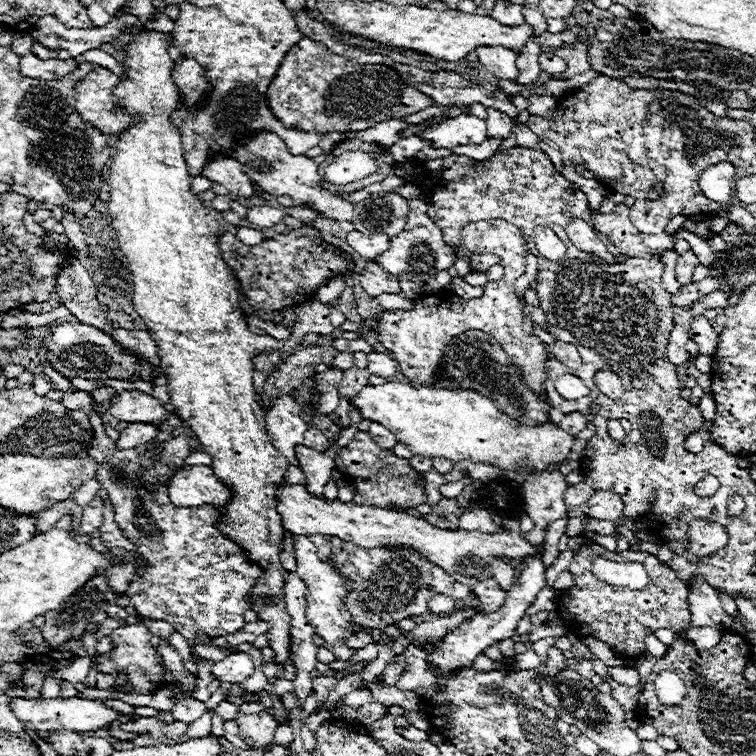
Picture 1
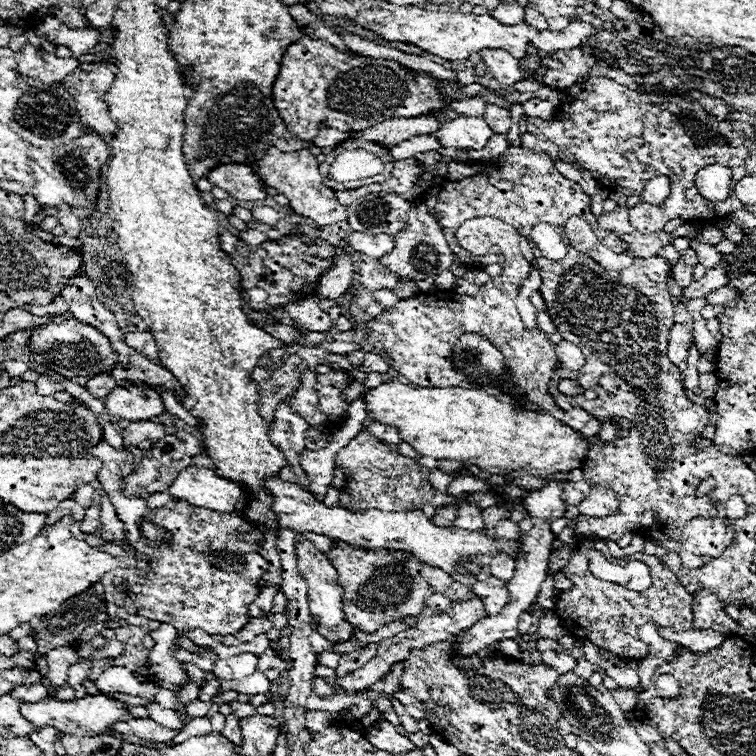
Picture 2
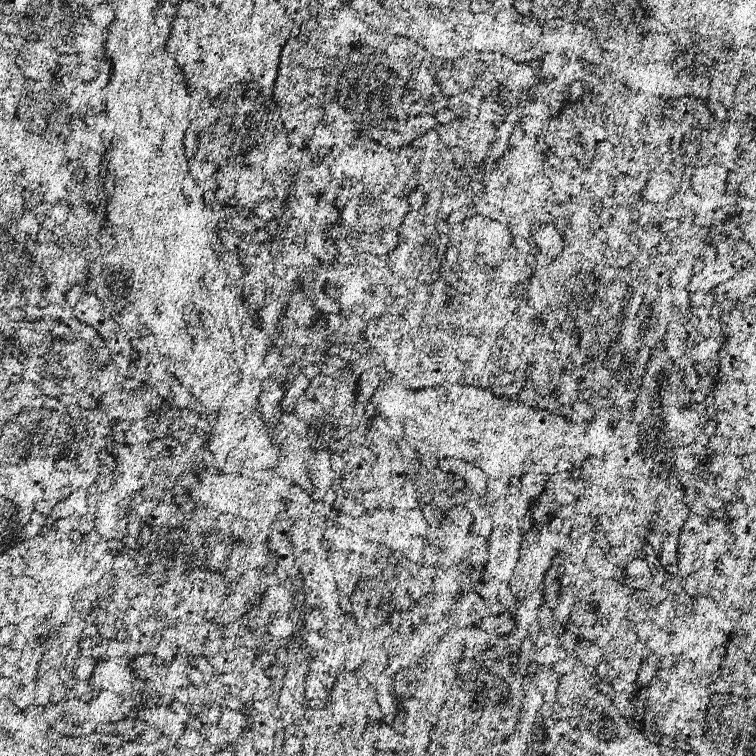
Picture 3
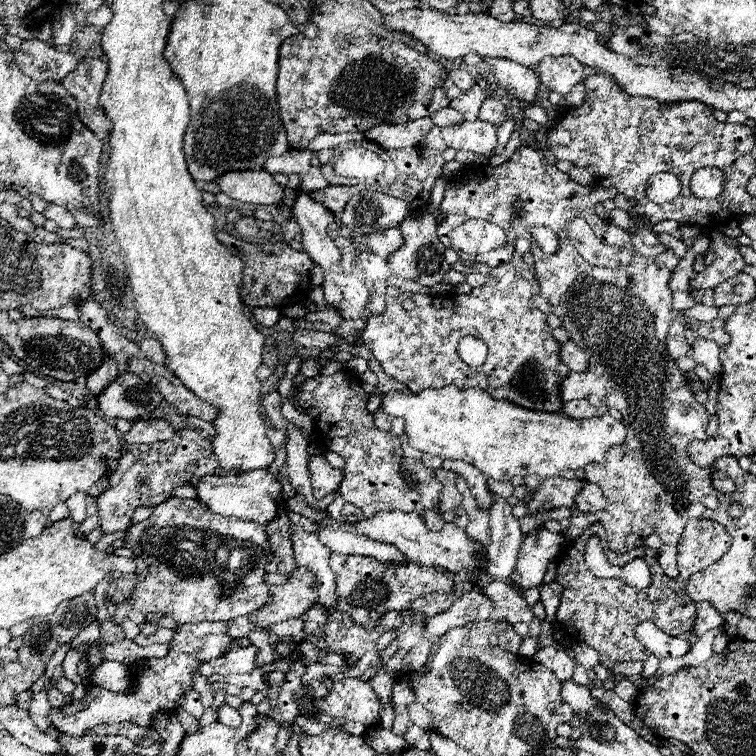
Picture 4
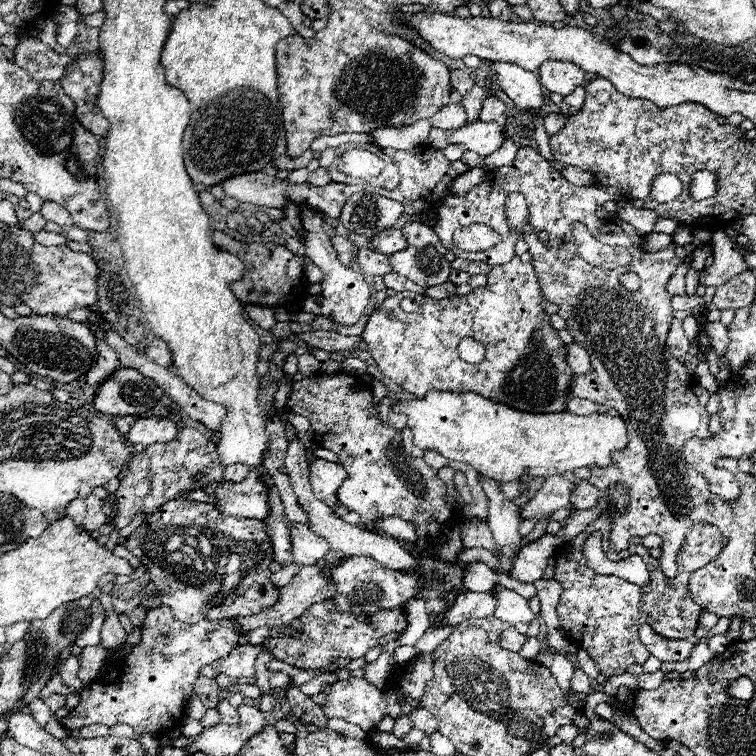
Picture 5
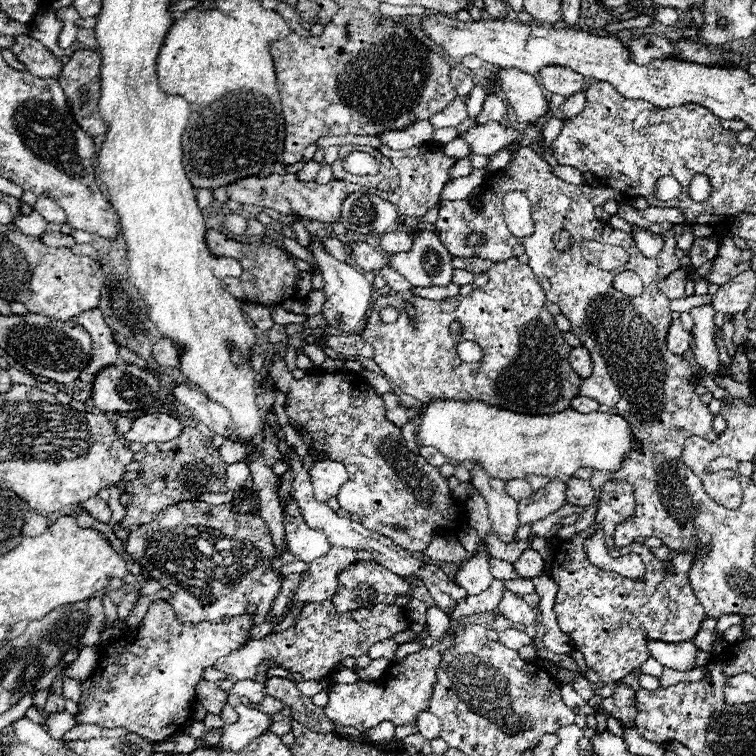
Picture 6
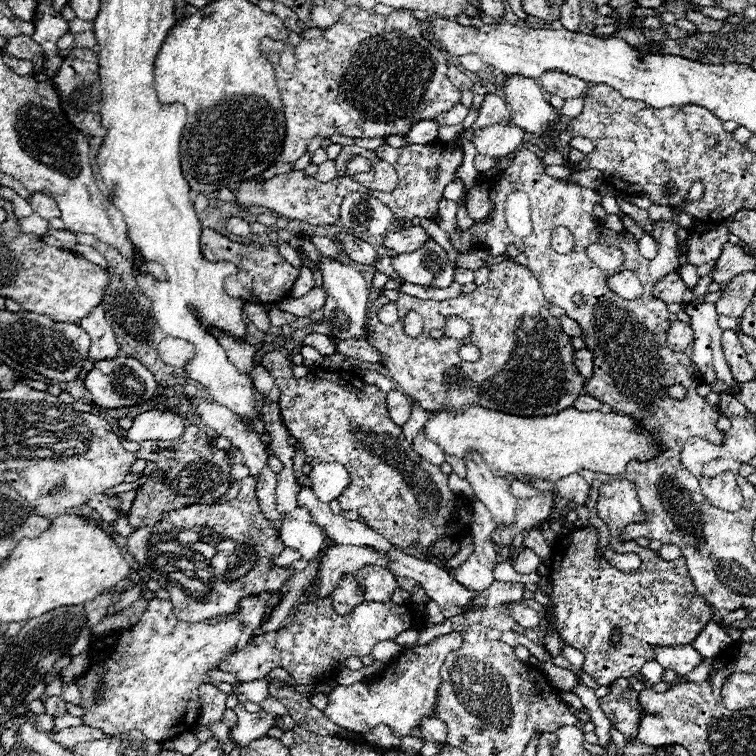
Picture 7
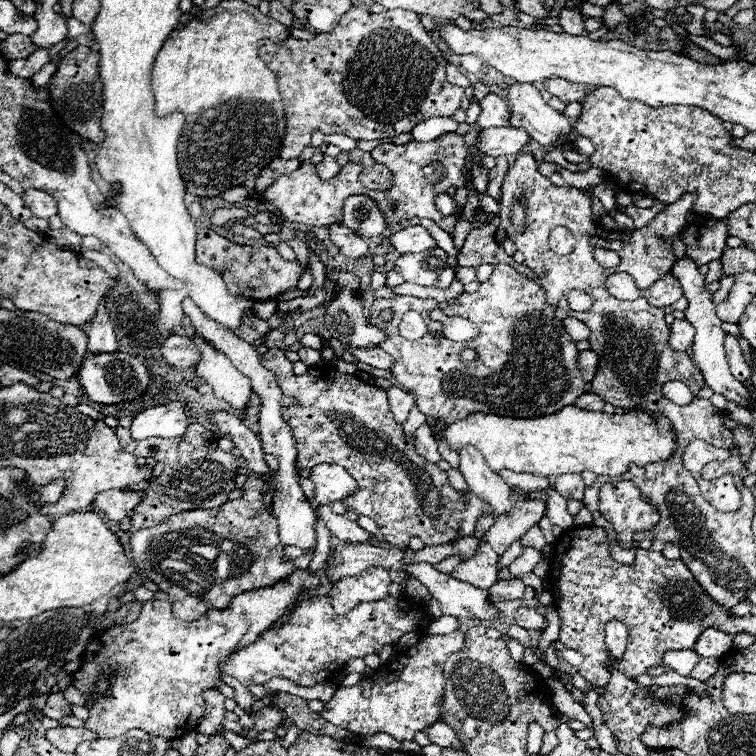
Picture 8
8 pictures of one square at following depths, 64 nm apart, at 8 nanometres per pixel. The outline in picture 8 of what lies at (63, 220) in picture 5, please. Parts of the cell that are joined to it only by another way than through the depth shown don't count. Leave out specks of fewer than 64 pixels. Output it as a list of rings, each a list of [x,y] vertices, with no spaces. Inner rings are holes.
[[[26,190],[22,200],[26,202],[26,206],[30,208],[30,212],[36,216],[36,218],[50,218],[50,216],[56,216],[58,214],[58,208],[56,208],[56,200],[46,194],[46,192],[40,192],[40,190]]]

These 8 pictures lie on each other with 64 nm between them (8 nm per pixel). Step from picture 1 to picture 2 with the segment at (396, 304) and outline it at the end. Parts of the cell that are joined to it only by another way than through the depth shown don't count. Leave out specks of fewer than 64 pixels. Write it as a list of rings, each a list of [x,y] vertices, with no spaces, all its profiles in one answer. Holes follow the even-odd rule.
[[[376,290],[376,292],[374,292],[374,298],[376,298],[384,308],[390,308],[390,306],[394,306],[394,304],[398,302],[398,298],[394,296],[392,290]]]

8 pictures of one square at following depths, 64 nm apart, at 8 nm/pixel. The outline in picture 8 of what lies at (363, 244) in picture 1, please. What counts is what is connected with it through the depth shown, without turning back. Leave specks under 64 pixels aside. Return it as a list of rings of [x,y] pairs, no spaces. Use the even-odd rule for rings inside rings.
[[[408,226],[396,234],[390,236],[390,242],[400,254],[418,254],[430,248],[436,248],[436,240],[430,236],[430,232],[422,226]]]

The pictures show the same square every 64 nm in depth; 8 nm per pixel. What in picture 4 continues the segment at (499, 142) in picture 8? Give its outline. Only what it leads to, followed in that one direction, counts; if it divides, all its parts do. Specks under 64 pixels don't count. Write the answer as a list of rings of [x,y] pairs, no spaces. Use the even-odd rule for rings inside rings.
[[[462,122],[458,126],[442,128],[442,136],[450,148],[470,150],[478,156],[488,156],[498,146],[496,126],[492,126],[492,122]]]

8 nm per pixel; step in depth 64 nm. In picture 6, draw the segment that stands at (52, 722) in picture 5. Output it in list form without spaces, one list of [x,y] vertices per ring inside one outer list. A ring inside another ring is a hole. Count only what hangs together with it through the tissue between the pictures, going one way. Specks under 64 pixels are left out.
[[[64,711],[60,714],[50,714],[44,728],[54,739],[61,740],[64,733],[75,725],[77,725],[75,717]]]

